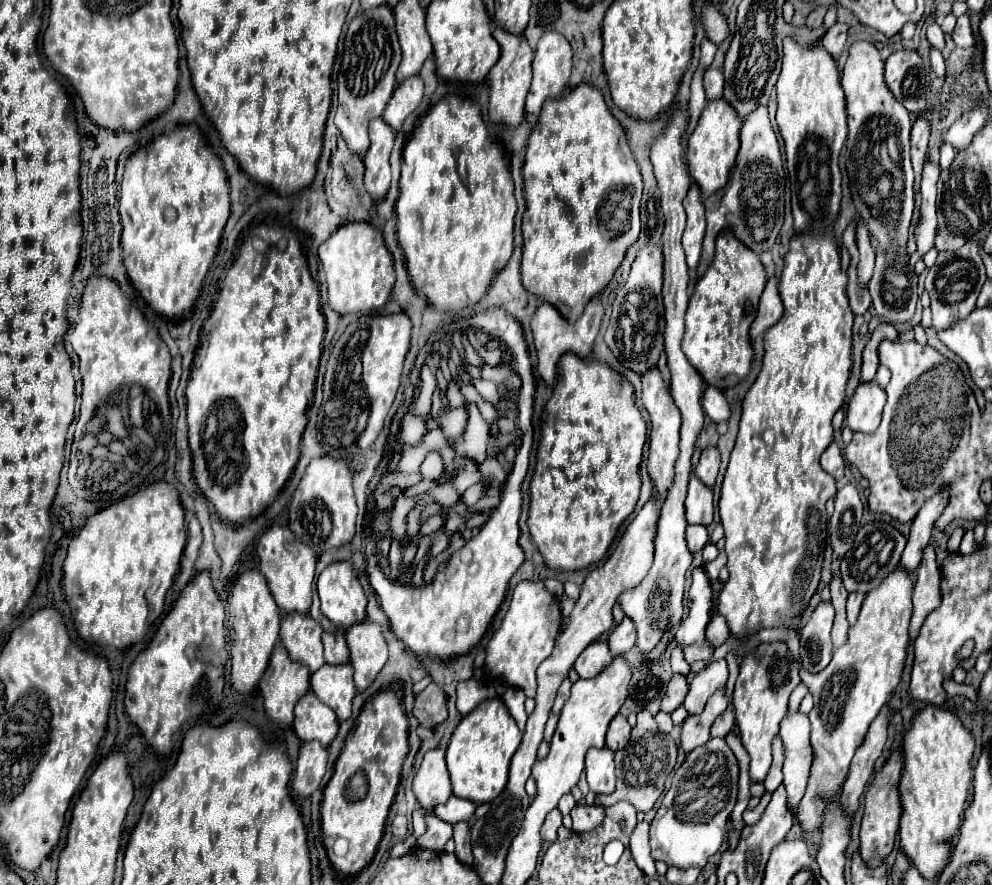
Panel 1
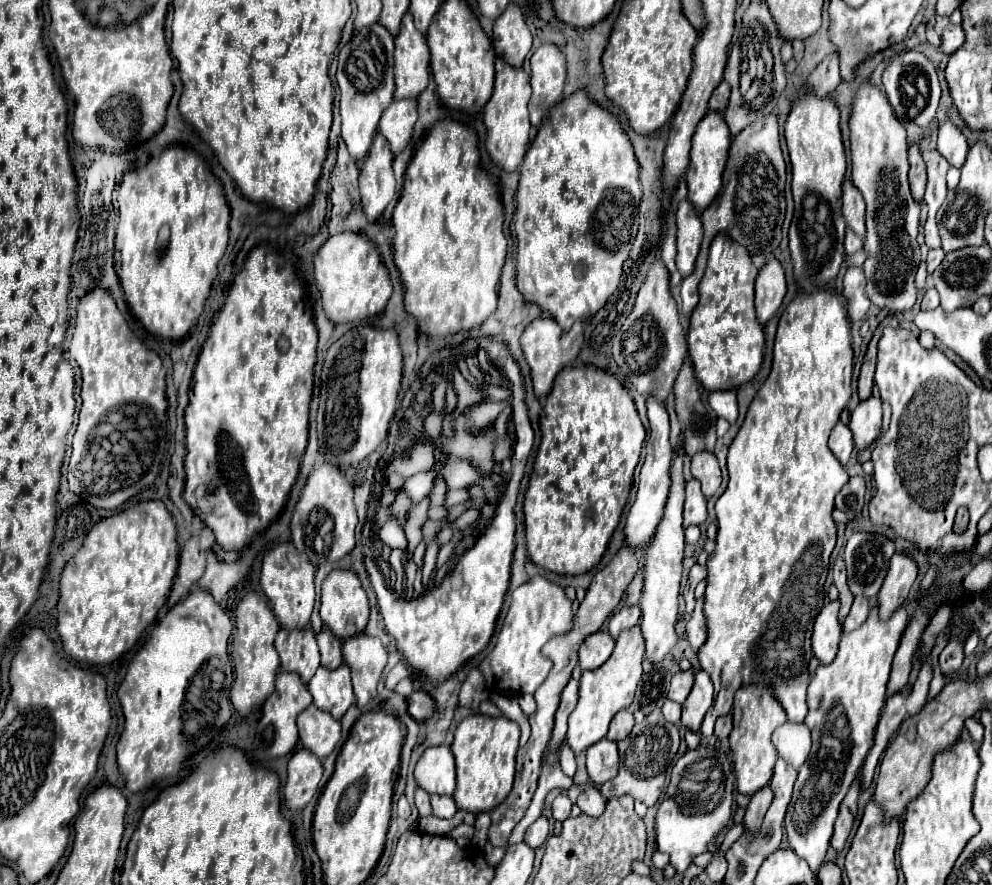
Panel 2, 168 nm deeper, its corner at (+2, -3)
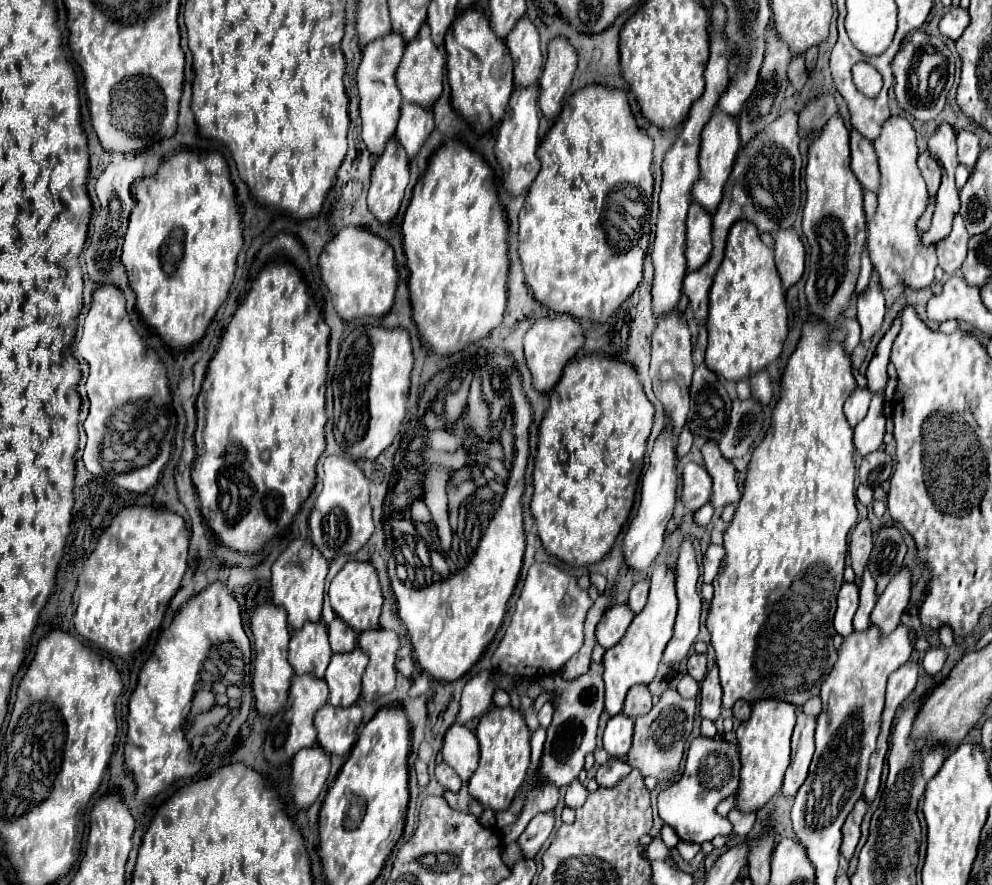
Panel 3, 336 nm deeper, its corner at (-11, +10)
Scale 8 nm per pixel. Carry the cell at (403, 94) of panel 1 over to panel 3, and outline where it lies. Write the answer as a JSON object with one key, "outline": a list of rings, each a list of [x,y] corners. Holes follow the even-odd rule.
{"outline":[[[407,102],[401,106],[401,118],[397,124],[397,140],[401,142],[409,158],[413,158],[421,150],[431,130],[433,130],[431,110],[425,110],[421,106],[407,104]]]}

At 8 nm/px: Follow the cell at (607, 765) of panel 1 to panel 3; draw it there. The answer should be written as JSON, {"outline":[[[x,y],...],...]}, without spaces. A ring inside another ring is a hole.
{"outline":[[[623,712],[615,718],[609,718],[607,728],[603,732],[603,748],[615,756],[623,758],[631,748],[633,738],[633,718],[627,718]]]}

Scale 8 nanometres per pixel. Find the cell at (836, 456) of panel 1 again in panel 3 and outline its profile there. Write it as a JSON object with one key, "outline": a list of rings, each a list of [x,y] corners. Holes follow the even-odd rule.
{"outline":[[[857,386],[853,390],[853,394],[847,398],[847,402],[845,402],[845,416],[847,416],[851,426],[855,426],[859,420],[865,418],[871,396],[873,396],[873,392],[869,392],[867,388],[859,388]]]}

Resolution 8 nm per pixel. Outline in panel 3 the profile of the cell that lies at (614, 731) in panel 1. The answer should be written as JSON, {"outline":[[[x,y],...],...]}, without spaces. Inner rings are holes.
{"outline":[[[631,686],[631,690],[627,692],[625,698],[625,706],[623,706],[623,714],[637,718],[643,716],[651,710],[651,692],[647,686]]]}

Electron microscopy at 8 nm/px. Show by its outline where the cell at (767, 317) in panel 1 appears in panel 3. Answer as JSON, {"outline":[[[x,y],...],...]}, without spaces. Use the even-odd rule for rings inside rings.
{"outline":[[[793,228],[777,230],[775,240],[775,264],[783,280],[783,288],[793,286],[805,270],[805,246]]]}

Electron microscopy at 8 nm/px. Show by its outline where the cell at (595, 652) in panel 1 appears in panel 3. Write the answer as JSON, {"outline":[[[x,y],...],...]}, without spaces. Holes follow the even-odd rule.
{"outline":[[[613,604],[605,610],[601,622],[597,624],[597,642],[603,648],[613,648],[625,634],[635,614],[627,604]]]}

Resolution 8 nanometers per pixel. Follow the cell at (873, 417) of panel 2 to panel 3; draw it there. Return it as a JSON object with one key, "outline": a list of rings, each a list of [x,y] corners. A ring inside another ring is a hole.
{"outline":[[[873,394],[871,406],[867,416],[855,426],[855,454],[865,456],[883,444],[883,434],[885,434],[885,414],[883,414],[883,396]]]}

